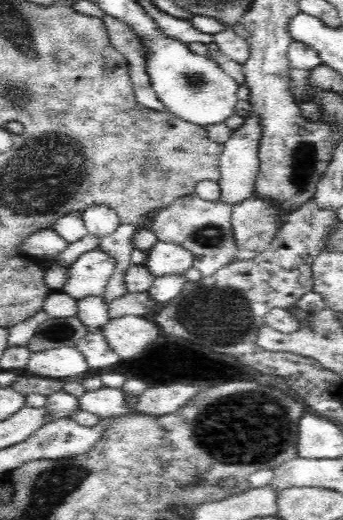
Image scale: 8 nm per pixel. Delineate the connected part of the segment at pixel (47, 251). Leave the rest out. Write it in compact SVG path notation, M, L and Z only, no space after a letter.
M42 228L28 236L19 247L20 254L36 260L56 260L68 246L67 240L63 240L52 228Z

